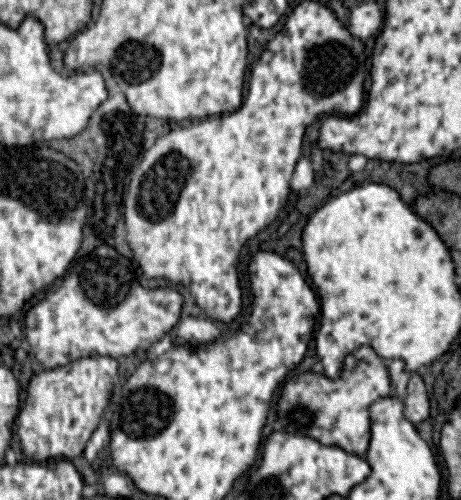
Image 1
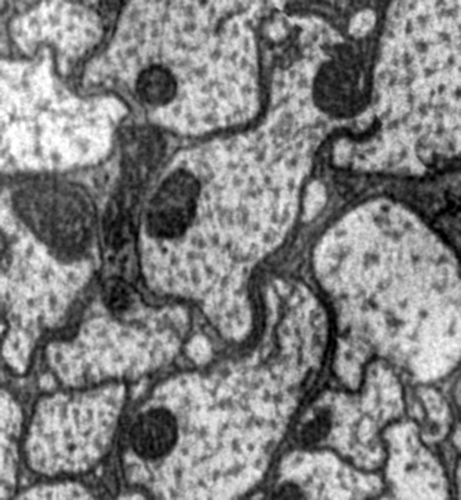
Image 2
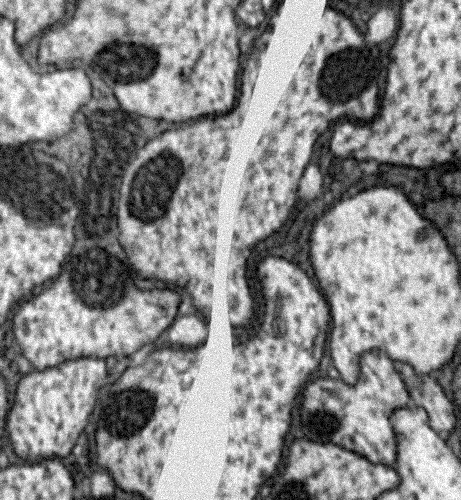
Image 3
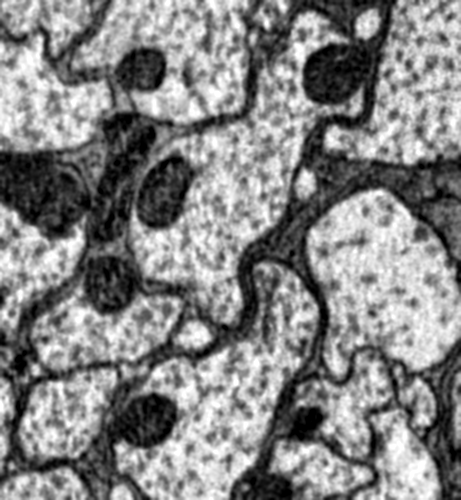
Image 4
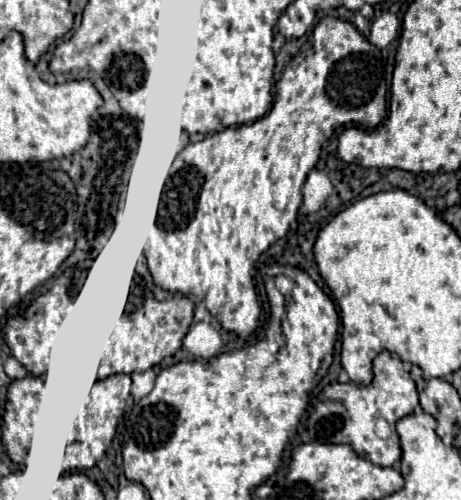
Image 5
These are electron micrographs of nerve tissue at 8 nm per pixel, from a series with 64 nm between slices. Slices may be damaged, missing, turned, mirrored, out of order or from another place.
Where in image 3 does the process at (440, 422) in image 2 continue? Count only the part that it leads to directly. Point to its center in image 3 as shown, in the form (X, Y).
(429, 396)

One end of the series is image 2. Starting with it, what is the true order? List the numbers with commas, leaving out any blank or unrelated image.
2, 5, 4, 3, 1

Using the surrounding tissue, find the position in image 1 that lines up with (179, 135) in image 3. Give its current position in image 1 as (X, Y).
(186, 137)

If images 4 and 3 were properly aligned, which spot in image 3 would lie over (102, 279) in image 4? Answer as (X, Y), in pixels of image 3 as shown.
(93, 277)

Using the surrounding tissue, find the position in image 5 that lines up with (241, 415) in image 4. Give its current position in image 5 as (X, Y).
(255, 418)

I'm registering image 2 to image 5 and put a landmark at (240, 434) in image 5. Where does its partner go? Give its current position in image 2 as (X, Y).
(234, 439)

